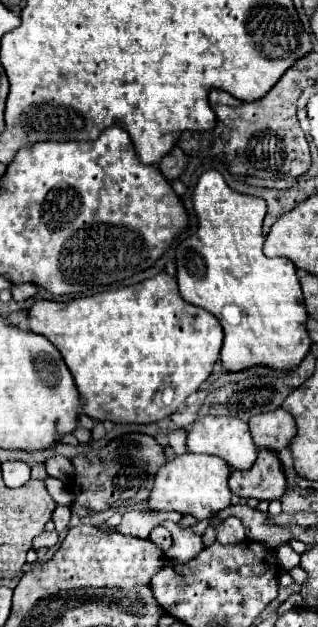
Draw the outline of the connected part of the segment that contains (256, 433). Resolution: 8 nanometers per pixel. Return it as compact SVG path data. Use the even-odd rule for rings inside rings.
M282 407L276 411L254 415L248 423L250 423L250 433L254 443L262 449L278 451L290 445L292 437L296 435L294 417Z

